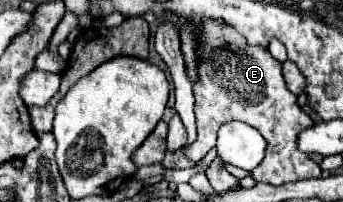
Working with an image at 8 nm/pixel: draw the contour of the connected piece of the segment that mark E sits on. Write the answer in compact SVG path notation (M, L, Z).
M200 19L200 45L198 45L198 81L194 83L194 113L198 137L192 145L184 145L184 155L198 163L214 145L218 129L228 121L244 121L260 131L266 139L266 157L250 173L254 181L264 181L270 185L282 185L288 181L320 177L322 169L308 153L296 149L296 137L302 129L310 129L314 119L302 111L298 105L298 95L294 95L282 77L282 65L262 47L246 45L246 39L236 33L230 25L218 25L212 19Z

